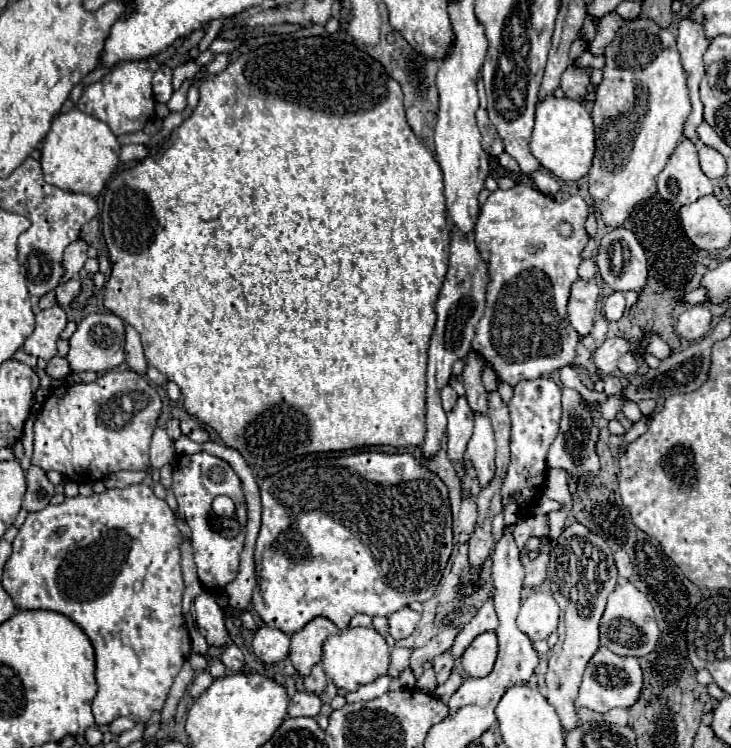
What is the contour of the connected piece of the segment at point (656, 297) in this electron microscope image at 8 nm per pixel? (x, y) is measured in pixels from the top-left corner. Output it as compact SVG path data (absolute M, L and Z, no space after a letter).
M658 196L636 206L630 220L630 230L636 232L638 242L644 246L648 258L648 286L640 292L640 300L630 308L630 320L646 332L656 332L670 346L680 346L680 338L672 330L672 310L680 296L684 296L684 282L694 276L696 248L692 258L692 242L682 230L678 210Z

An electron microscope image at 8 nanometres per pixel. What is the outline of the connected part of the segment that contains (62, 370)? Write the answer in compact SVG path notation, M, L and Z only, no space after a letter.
M54 356L52 360L46 362L46 374L48 374L50 378L54 378L54 380L64 378L68 372L70 372L70 368L68 368L68 360L62 358L62 356Z

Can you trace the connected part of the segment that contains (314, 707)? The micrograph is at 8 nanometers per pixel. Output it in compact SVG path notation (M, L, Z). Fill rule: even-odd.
M296 692L290 700L290 706L288 706L288 714L286 718L298 718L298 716L310 716L310 718L316 718L320 714L320 698L312 692Z

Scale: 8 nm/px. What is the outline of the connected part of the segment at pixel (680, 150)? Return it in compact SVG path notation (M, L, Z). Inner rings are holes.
M680 142L658 178L658 194L678 208L712 194L712 180L698 164L698 146L694 142Z

